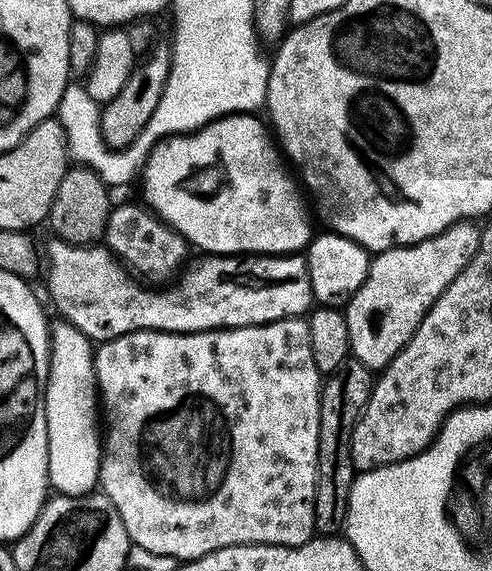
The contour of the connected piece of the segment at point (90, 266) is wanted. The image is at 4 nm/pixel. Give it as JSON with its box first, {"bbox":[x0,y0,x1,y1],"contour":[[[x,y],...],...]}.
{"bbox":[46,239,313,343],"contour":[[[52,239],[46,253],[48,293],[59,316],[85,333],[93,343],[112,341],[127,333],[155,329],[157,333],[206,333],[210,329],[237,329],[265,325],[287,317],[303,318],[313,308],[307,260],[300,255],[200,255],[163,287],[149,287],[133,277],[103,244],[71,245]]]}

